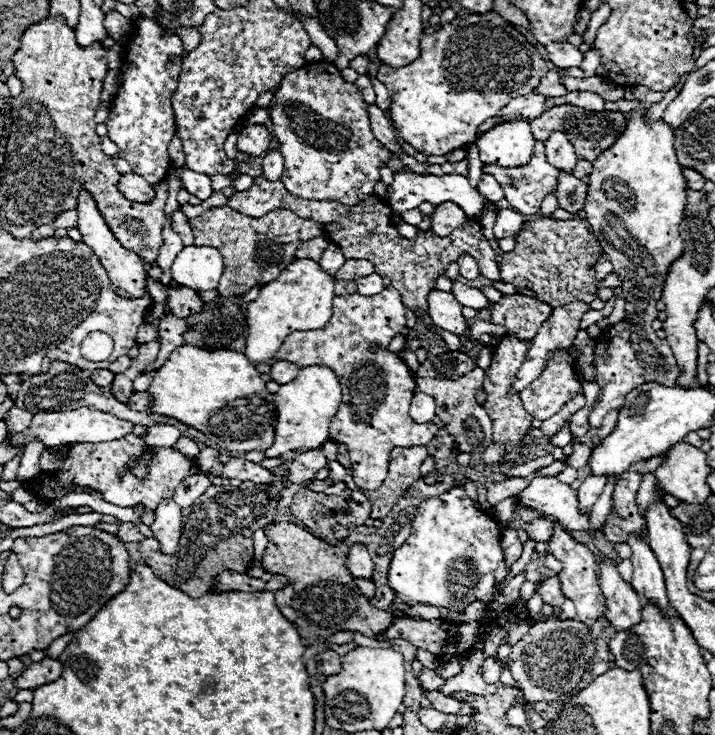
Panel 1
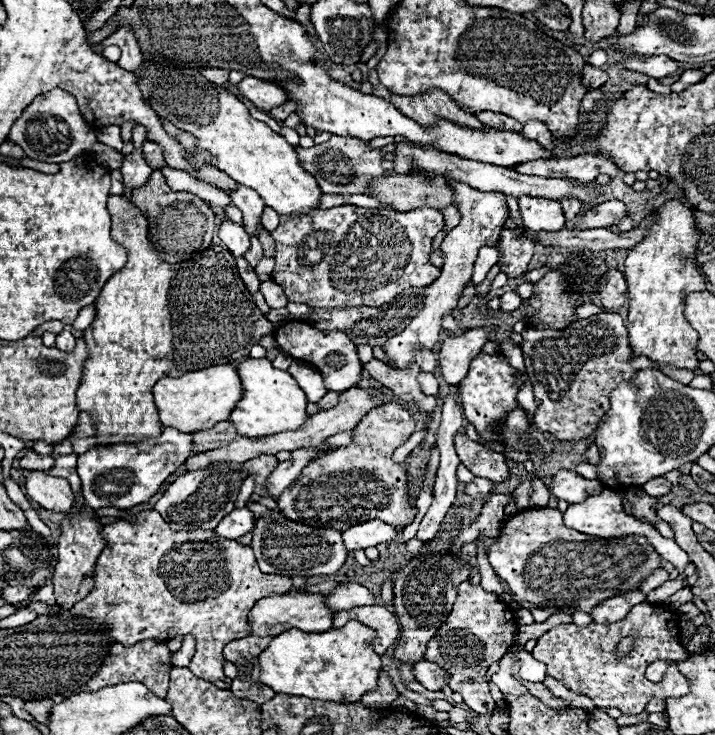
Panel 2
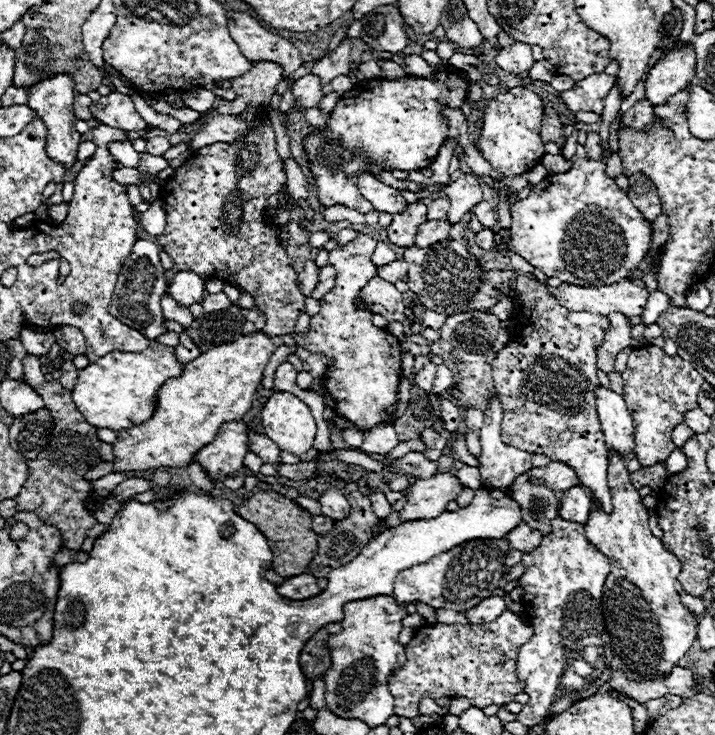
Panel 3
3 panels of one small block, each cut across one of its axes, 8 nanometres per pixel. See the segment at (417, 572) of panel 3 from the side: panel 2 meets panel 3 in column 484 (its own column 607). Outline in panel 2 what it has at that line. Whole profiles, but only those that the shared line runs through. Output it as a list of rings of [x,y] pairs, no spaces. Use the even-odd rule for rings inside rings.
[[[530,508],[522,510],[504,520],[500,536],[492,542],[488,550],[490,566],[504,580],[506,588],[512,592],[516,602],[534,602],[544,608],[562,608],[570,604],[578,604],[574,610],[588,612],[596,602],[604,598],[612,598],[616,594],[638,590],[642,580],[656,568],[662,568],[660,556],[648,546],[644,536],[628,534],[620,538],[588,538],[572,528],[566,528],[562,522],[562,512],[556,508]]]

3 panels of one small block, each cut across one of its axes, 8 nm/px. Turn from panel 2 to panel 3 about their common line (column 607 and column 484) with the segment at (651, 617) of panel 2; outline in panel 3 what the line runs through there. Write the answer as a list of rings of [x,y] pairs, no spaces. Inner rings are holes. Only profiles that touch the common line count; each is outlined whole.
[[[504,610],[500,618],[488,624],[434,624],[418,628],[412,642],[404,646],[406,664],[388,682],[396,704],[394,714],[406,718],[420,716],[418,704],[422,698],[464,696],[476,708],[512,702],[524,690],[516,676],[516,654],[532,636],[534,630],[510,610]]]

